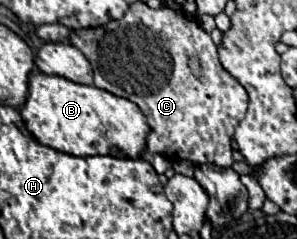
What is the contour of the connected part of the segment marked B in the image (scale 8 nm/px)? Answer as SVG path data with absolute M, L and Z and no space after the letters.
M33 70L29 74L29 92L19 110L27 130L45 146L73 156L127 156L139 158L149 134L147 118L137 104L119 98L107 90L71 82L63 76L49 76Z

